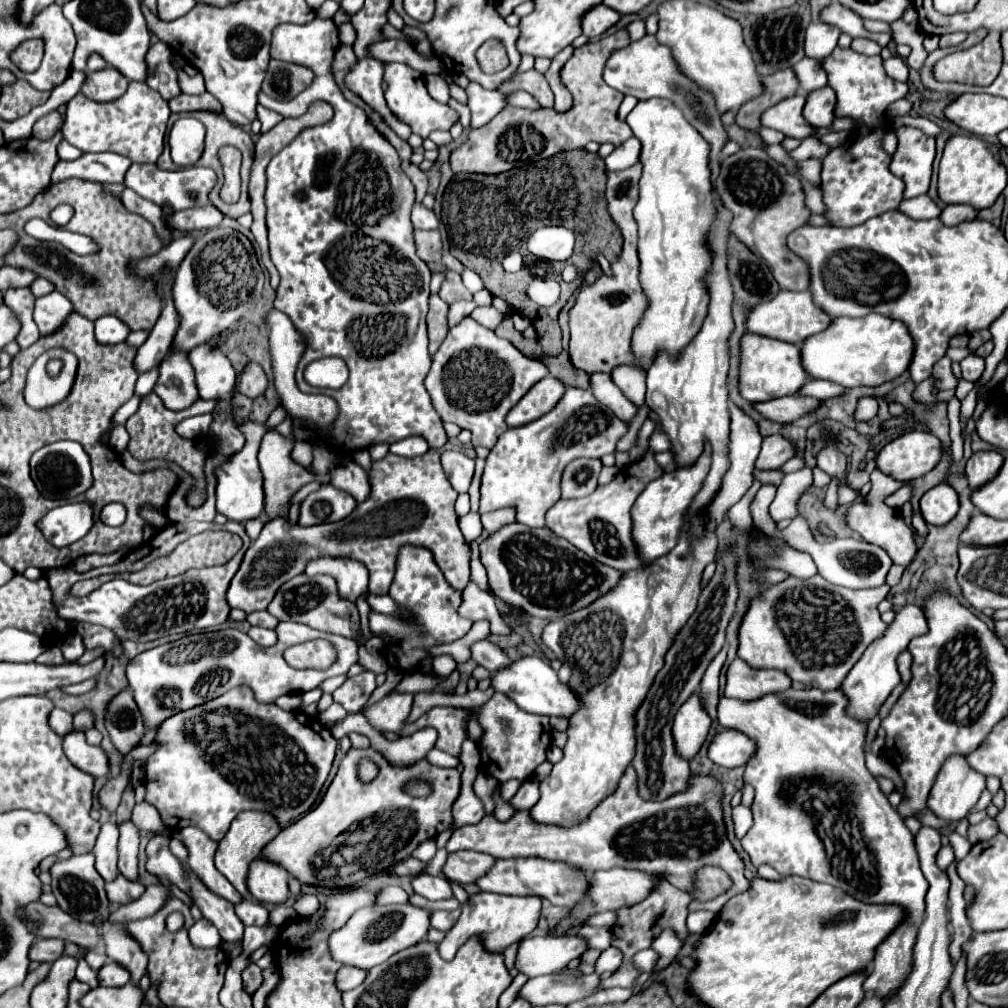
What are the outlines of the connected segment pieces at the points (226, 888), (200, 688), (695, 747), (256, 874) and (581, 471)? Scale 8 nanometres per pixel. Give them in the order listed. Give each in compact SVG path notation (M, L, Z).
M186 826L178 832L174 832L172 836L184 842L184 846L188 848L188 854L190 854L188 856L190 870L196 876L200 876L200 882L204 882L204 886L208 886L208 890L212 890L212 894L220 894L220 898L228 898L228 902L232 902L232 904L242 902L240 892L214 866L214 852L216 852L218 842L210 840L202 830L198 830L194 826Z
M279 622L275 632L278 632L278 642L272 648L262 648L248 634L228 628L228 630L216 630L216 632L206 630L200 634L184 636L176 642L162 644L158 648L138 654L128 664L126 676L128 676L134 700L142 712L144 728L152 730L158 724L162 724L168 716L172 716L180 710L188 710L188 708L200 706L204 702L210 702L210 700L222 696L224 692L228 692L236 686L242 686L242 684L252 688L258 702L274 702L282 694L292 694L292 692L302 694L302 692L319 687L326 678L346 674L348 668L354 662L358 662L358 644L352 640L334 636L330 640L334 640L334 646L338 650L338 660L332 668L322 670L322 672L290 668L282 656L286 648L306 642L306 640L314 640L314 638L328 638L328 634L297 622Z
M694 692L678 710L672 726L676 750L690 760L702 746L702 742L708 736L710 730L710 716L704 710L704 700L700 698L700 692Z
M256 858L246 878L248 892L262 904L284 904L288 900L288 872L264 858Z
M592 458L572 460L562 474L562 498L582 498L596 490L602 462Z

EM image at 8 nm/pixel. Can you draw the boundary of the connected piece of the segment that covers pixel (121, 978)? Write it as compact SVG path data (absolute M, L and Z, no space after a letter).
M116 962L104 964L104 966L100 968L100 972L98 972L98 982L100 982L100 986L124 986L124 984L128 984L128 980L130 980L128 970L124 970L124 968L122 968L120 964L116 964Z

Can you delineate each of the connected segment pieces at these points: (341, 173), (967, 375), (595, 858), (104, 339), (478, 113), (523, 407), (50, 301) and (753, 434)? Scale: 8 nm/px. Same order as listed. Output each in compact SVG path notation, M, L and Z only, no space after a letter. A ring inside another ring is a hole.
M314 18L314 22L302 26L280 24L272 32L272 58L306 66L314 72L314 80L288 102L276 102L262 92L258 94L258 102L286 118L302 116L316 100L328 102L334 108L334 118L330 122L304 130L292 144L278 152L266 168L264 204L270 256L282 278L276 290L274 308L292 320L294 328L306 342L306 350L296 370L298 388L306 394L326 394L338 402L336 426L328 430L330 444L334 448L356 452L382 442L392 444L408 436L422 436L430 448L442 448L448 442L448 436L444 432L442 418L434 410L424 388L424 378L430 370L428 340L418 340L416 336L422 326L424 310L428 308L430 270L414 252L410 224L414 186L400 172L400 158L395 148L371 124L366 112L348 102L336 86L332 78L332 60L338 46L338 28L330 18ZM368 153L376 154L380 170L383 167L385 172L374 172L374 168L368 168ZM324 356L344 358L350 370L350 378L340 390L314 388L306 384L302 376L304 368L312 360Z
M972 354L972 356L966 356L960 362L960 366L962 366L962 378L968 382L976 382L984 372L984 358Z
M628 766L618 790L576 826L560 828L554 824L532 822L530 810L516 812L516 816L506 824L498 822L494 816L486 816L474 826L456 830L446 844L446 850L476 850L494 858L540 856L548 860L564 860L588 874L594 870L610 870L614 866L648 870L648 874L668 874L668 882L680 890L692 888L694 870L704 864L716 864L732 876L732 888L710 902L692 902L688 906L690 912L708 910L716 914L732 896L748 888L748 880L744 878L744 860L726 834L722 792L722 782L714 774L692 774L692 778L688 778L688 790L672 794L672 798L666 798L664 802L644 802L638 792L636 770Z
M116 316L98 318L94 322L94 326L96 326L96 340L100 344L120 344L130 334L128 326L124 326L124 322L120 322L120 318L116 318Z
M470 82L466 88L466 94L468 94L470 126L472 128L484 126L506 106L502 92L482 88L478 82Z
M546 376L540 382L536 382L536 386L532 386L532 390L528 390L528 394L508 412L506 424L510 428L514 426L524 426L532 420L538 420L540 416L544 416L546 412L552 410L552 406L556 406L556 402L560 400L560 396L564 394L566 386L552 378Z
M56 290L46 296L36 298L34 322L38 324L40 334L46 336L46 334L52 334L54 330L58 330L72 310L74 310L74 306L68 302L68 298Z
M730 404L730 416L732 416L732 424L730 424L730 470L726 472L726 476L722 480L722 488L720 488L718 496L714 498L712 512L710 512L710 516L714 518L716 524L722 522L726 510L730 506L734 506L748 492L748 488L752 486L752 480L754 480L752 470L754 470L754 462L760 454L760 442L762 442L754 420L748 418L746 414L742 414L734 404Z

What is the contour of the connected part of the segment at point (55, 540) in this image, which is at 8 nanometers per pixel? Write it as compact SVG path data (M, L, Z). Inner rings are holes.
M82 502L82 504L66 504L54 508L38 522L38 526L52 546L56 548L68 546L80 540L90 530L92 506Z

